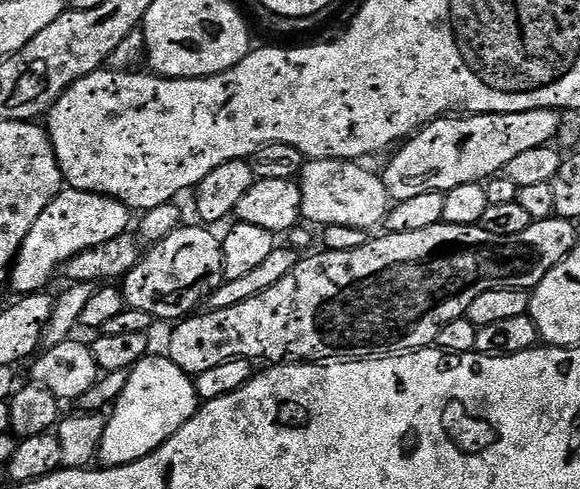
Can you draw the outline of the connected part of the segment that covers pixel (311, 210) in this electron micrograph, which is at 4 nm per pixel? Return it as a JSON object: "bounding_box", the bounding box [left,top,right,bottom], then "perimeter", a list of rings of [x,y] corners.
{"bounding_box":[299,158,391,231],"perimeter":[[[314,158],[306,161],[299,175],[301,187],[301,217],[306,223],[314,222],[318,228],[327,226],[346,226],[356,230],[372,231],[373,226],[380,227],[391,209],[391,199],[387,188],[381,183],[376,173],[364,170],[362,163],[357,160],[344,158]]]}

